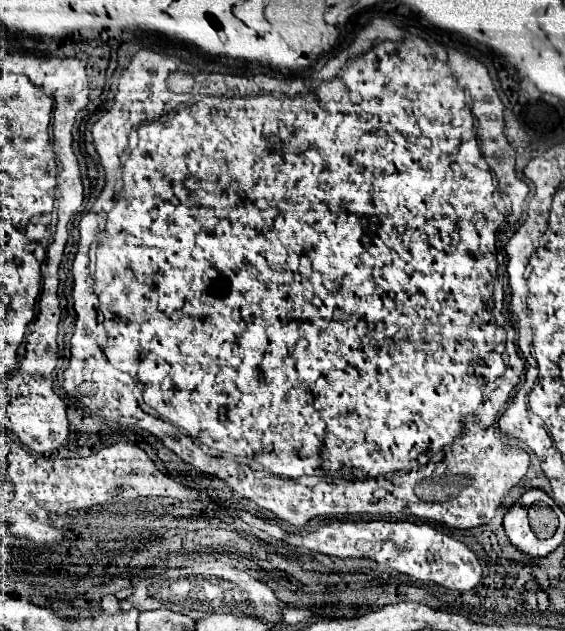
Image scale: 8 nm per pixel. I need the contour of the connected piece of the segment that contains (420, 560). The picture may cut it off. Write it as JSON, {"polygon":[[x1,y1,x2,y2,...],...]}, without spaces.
{"polygon":[[371,520,371,522,331,522,313,532,299,536,299,544,311,552,339,558,373,558,415,580,431,580,451,590,471,590,481,580,481,562,463,542,427,526,407,520]]}

